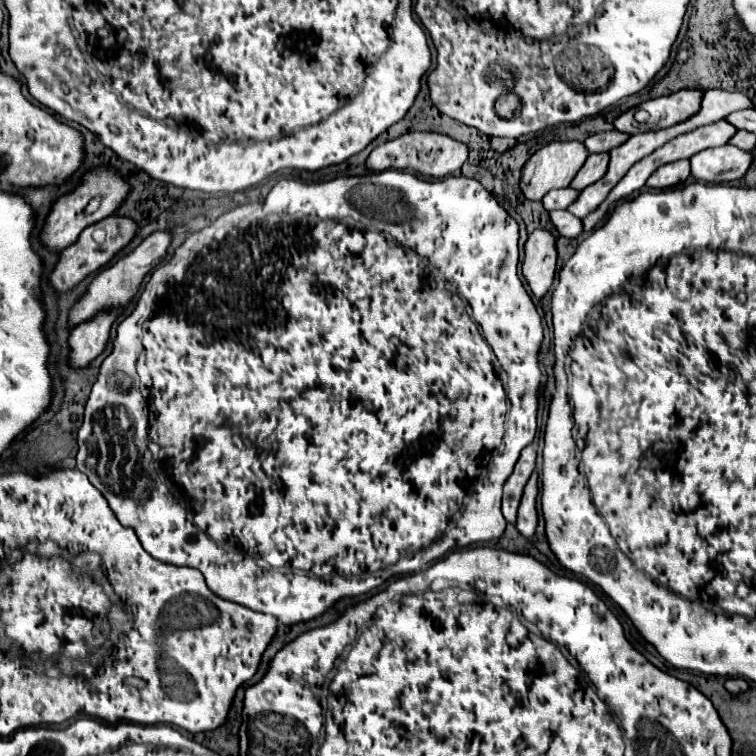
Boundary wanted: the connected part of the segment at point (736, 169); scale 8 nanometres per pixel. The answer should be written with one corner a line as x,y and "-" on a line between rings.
724,145
716,149
704,149
696,153
692,163
692,177
704,183
728,183
742,179
752,165
754,157
734,145

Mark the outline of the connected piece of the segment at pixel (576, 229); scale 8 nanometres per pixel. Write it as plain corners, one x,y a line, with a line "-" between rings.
550,211
550,221
562,237
576,239
582,233
582,221
570,211

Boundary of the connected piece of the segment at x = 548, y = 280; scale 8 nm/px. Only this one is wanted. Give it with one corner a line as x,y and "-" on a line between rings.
536,229
530,233
526,245
524,245
524,261
522,261
522,273
532,289
532,293
540,299
554,281
556,271
556,239
546,229

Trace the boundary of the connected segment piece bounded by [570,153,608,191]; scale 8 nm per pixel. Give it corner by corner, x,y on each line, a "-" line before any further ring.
592,153
588,155
584,167
578,171
570,187
582,191
584,187
596,183
600,177
604,177
604,171
608,171
608,153

